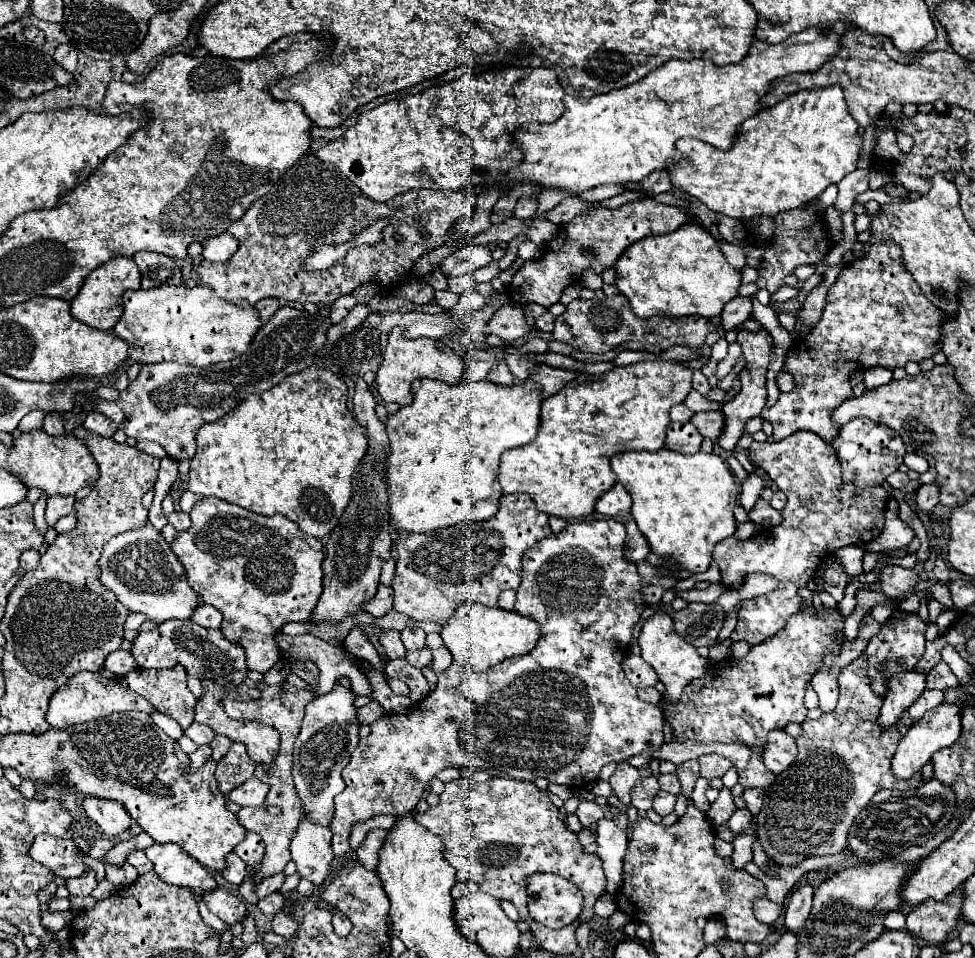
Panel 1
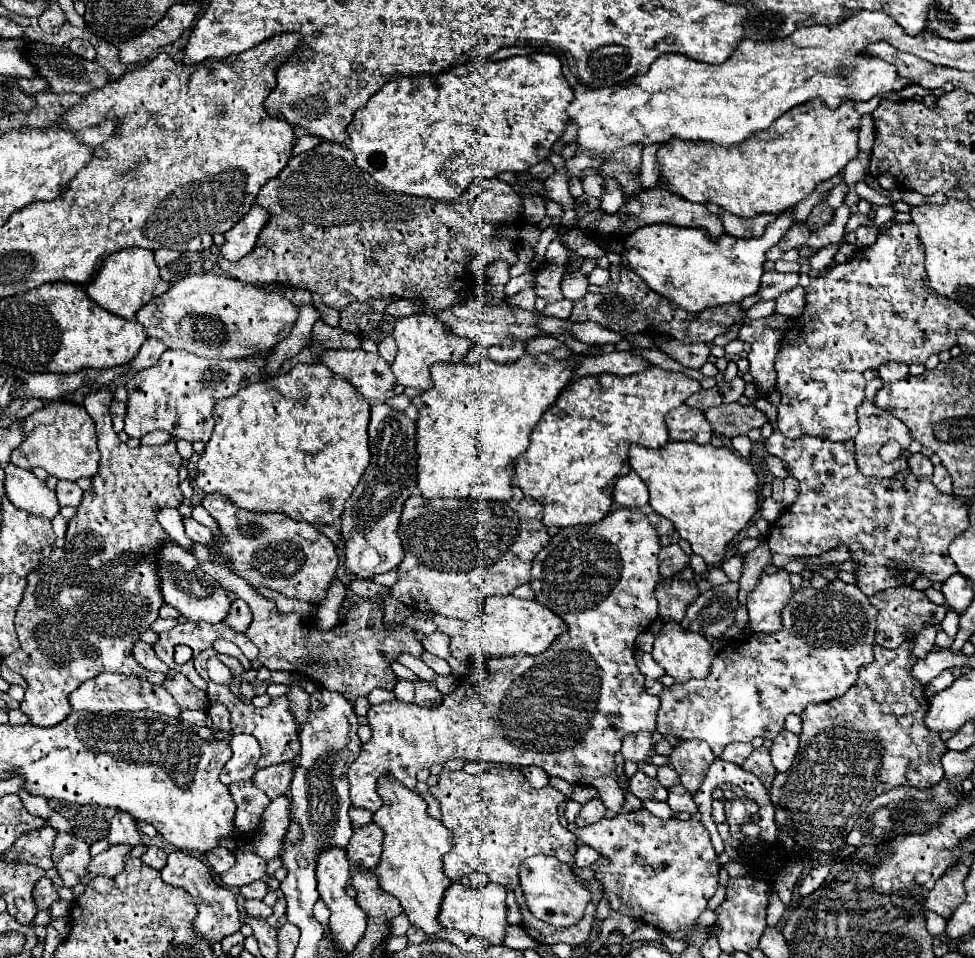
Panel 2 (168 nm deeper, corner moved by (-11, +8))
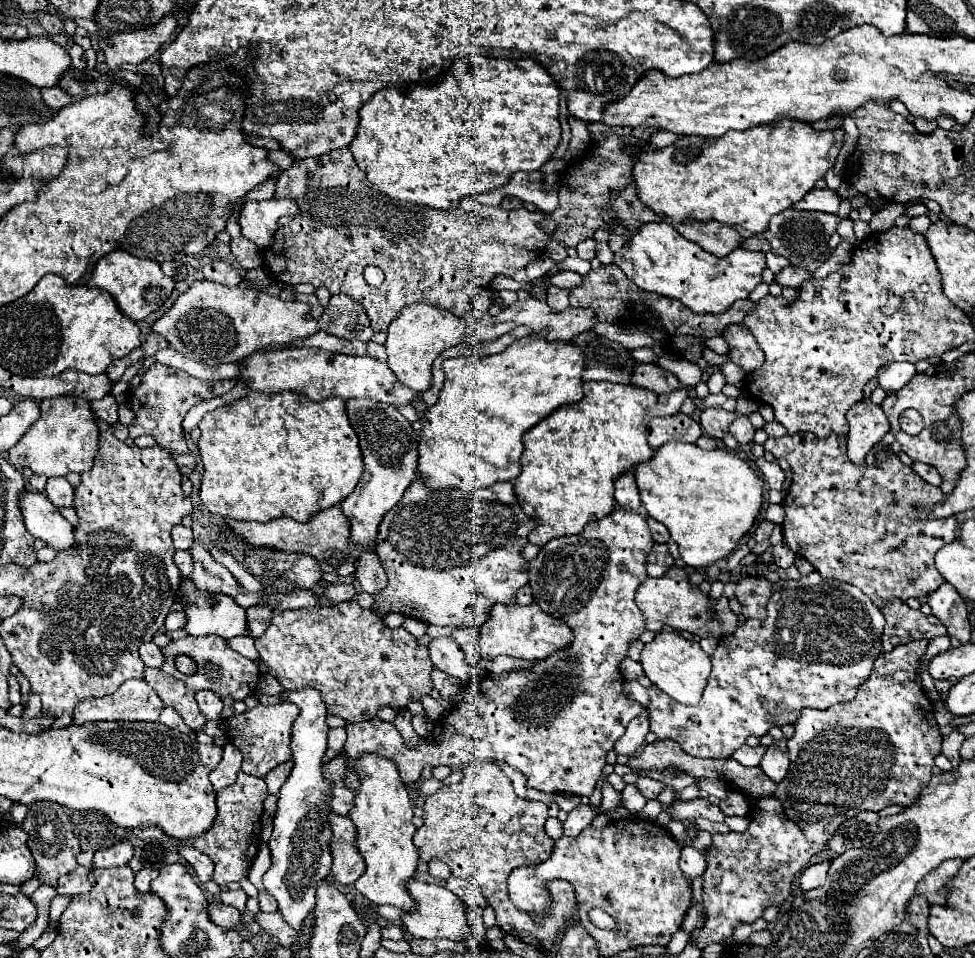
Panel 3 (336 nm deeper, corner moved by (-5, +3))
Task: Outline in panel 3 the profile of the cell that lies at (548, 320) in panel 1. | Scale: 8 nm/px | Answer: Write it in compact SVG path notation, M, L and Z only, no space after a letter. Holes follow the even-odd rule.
M550 285L548 291L546 291L546 299L548 299L548 305L556 311L562 311L562 309L568 309L570 303L568 303L568 293L566 289L560 289L560 287L554 287Z

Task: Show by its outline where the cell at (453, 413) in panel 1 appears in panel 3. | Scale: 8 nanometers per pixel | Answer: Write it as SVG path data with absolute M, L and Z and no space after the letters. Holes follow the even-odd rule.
M530 333L514 341L498 355L470 355L444 361L446 381L438 403L426 409L422 439L418 445L418 471L430 489L458 487L474 491L490 487L496 481L510 481L520 475L522 435L544 417L566 403L576 403L584 397L582 391L584 355L574 341L548 341L542 333Z

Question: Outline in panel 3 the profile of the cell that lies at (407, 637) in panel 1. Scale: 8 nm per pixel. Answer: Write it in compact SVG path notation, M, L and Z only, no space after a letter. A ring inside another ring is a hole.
M438 637L428 647L430 647L432 663L446 675L464 682L484 676L480 669L466 663L466 657L462 657L460 645L452 637Z

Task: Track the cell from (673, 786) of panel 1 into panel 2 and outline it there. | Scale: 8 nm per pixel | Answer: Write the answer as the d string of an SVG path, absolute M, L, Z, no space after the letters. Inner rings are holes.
M660 766L656 778L658 778L658 782L660 782L664 788L670 788L670 786L680 784L680 776L678 776L676 770L672 770L672 766Z

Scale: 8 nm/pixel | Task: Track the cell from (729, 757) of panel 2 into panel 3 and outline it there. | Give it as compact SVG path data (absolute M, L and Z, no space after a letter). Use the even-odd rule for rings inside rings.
M742 745L738 751L734 751L732 757L746 767L756 767L756 765L760 765L760 759L762 759L764 751L766 751L766 747L762 747L762 745L758 745L758 747Z

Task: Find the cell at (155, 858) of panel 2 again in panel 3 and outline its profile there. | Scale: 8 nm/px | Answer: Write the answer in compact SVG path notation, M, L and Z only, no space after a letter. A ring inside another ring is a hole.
M144 867L140 873L136 873L136 879L134 879L134 887L140 891L140 893L148 893L150 891L150 881L152 877L156 875L154 869L148 869Z

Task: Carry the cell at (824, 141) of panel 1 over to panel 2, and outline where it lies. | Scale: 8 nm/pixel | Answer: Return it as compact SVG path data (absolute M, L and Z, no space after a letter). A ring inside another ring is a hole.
M816 98L788 110L768 130L738 146L724 148L700 140L672 138L656 154L660 176L668 180L670 192L690 202L714 202L742 218L766 212L782 214L812 194L820 182L840 174L858 156L860 120L854 102L842 102L836 110L830 110Z

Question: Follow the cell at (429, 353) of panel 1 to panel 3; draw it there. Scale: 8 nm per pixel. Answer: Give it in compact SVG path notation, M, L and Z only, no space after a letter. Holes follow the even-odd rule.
M410 305L404 307L398 317L390 323L388 327L388 339L386 339L386 351L388 351L388 367L394 371L398 381L418 393L424 393L432 385L432 363L434 359L454 347L460 345L462 335L464 335L464 321L456 317L454 313L440 309L440 307L430 307L430 305Z

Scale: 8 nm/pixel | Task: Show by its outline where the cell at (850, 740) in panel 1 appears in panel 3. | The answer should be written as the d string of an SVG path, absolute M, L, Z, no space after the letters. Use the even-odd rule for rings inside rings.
M912 641L898 645L890 653L880 653L874 661L872 675L858 689L856 699L828 707L824 711L804 709L800 719L794 723L794 737L788 741L790 771L774 797L784 805L788 819L794 819L804 831L806 839L826 845L830 835L848 817L860 811L882 811L888 805L910 807L918 797L922 785L930 783L934 757L942 751L940 727L934 719L934 707L926 691L916 679L920 657L926 653L928 641Z

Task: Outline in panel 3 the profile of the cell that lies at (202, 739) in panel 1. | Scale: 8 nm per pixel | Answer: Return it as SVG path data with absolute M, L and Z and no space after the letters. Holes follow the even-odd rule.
M164 705L164 709L162 709L158 721L160 721L162 725L170 727L170 729L176 729L176 731L182 731L182 733L190 733L190 729L184 725L182 717L180 717L172 707L168 707L168 705Z

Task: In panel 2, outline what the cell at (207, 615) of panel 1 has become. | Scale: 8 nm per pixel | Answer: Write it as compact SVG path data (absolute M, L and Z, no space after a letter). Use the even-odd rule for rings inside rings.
M232 600L232 610L228 612L228 618L224 618L224 624L234 628L236 632L244 632L250 622L252 622L252 614L248 604L244 600Z

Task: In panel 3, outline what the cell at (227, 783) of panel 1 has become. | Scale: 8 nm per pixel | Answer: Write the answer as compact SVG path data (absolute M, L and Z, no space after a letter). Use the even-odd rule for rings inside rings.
M232 743L224 745L224 757L216 765L216 769L210 773L212 787L216 791L220 791L220 789L228 787L230 783L234 783L236 773L240 771L240 765L242 765L242 753L238 751L238 747L232 747Z

